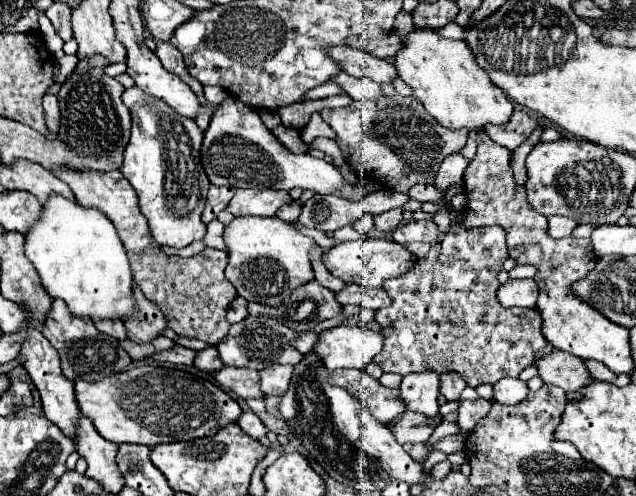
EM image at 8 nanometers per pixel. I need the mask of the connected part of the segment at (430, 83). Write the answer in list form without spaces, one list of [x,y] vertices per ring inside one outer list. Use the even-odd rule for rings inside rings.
[[[417,28],[405,38],[403,50],[395,56],[399,78],[413,88],[413,96],[425,110],[447,128],[483,130],[487,124],[505,126],[513,114],[511,100],[499,90],[487,72],[475,62],[471,48],[463,40],[447,40],[429,28]]]

